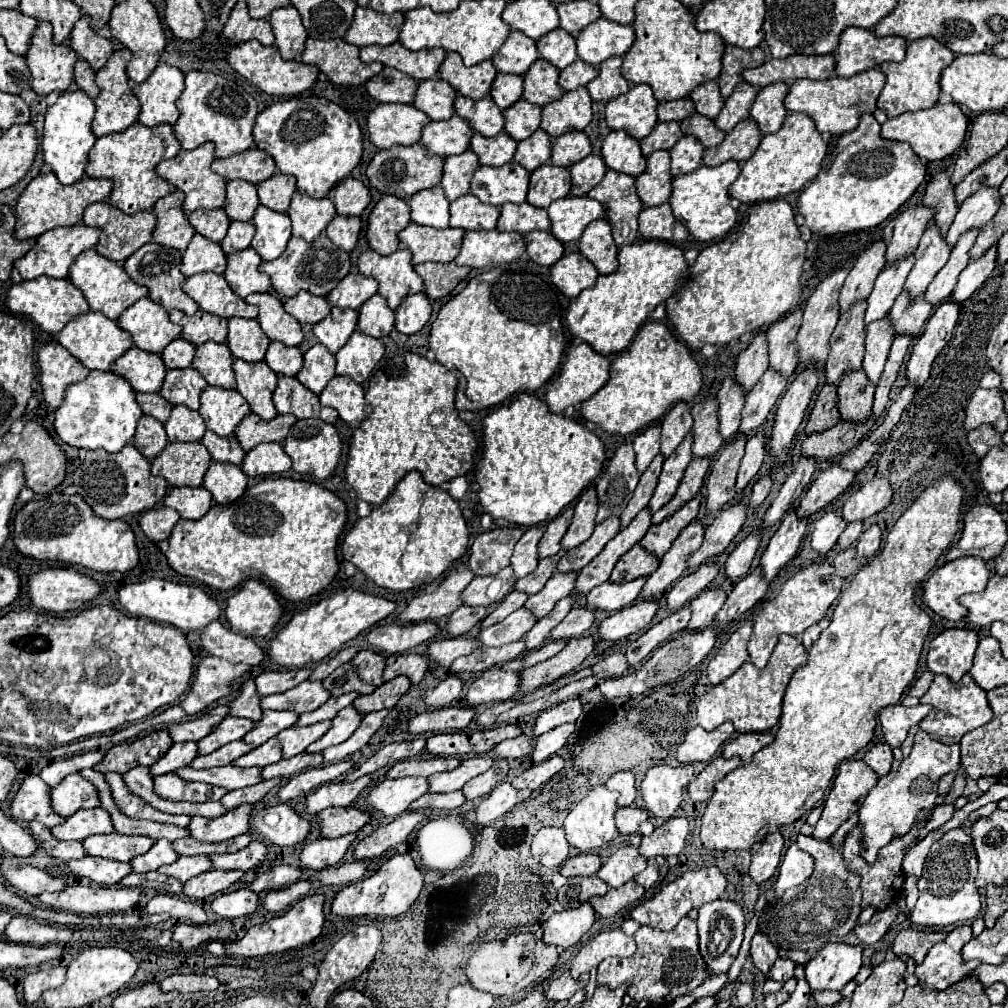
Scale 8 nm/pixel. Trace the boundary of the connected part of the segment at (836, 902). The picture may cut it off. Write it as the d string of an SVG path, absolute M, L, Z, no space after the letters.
M798 835L796 843L800 849L812 855L814 873L808 881L788 889L788 893L784 893L782 897L774 897L774 881L760 885L760 893L766 897L768 905L758 919L758 931L764 933L778 949L822 949L826 943L842 939L856 927L858 915L862 911L860 877L852 869L848 869L842 857L842 847L834 847L830 839L818 841L814 837Z

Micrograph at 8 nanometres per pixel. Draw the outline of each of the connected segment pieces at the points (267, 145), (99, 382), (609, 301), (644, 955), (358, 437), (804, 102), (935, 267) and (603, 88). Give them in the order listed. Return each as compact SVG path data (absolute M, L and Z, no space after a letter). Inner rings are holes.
M300 95L272 103L258 113L252 135L256 147L272 155L280 173L296 177L298 193L310 197L326 197L340 179L352 173L362 155L358 121L336 103L316 95Z
M90 371L84 381L72 383L66 389L62 405L56 409L54 429L68 445L116 453L134 437L140 417L140 405L136 403L134 391L126 379L104 371Z
M638 241L632 245L624 245L618 253L618 269L610 275L600 275L594 287L584 289L576 299L572 299L566 311L566 325L574 337L580 337L588 343L596 353L610 355L620 353L634 339L640 325L646 321L648 313L654 311L660 303L664 303L678 287L682 287L688 279L688 263L684 261L684 251L676 245L664 241Z
M684 917L672 931L640 927L634 935L634 941L638 949L632 957L608 957L598 965L598 985L618 987L620 983L630 983L628 995L636 1003L648 999L656 1007L666 1007L678 995L688 993L708 979L708 971L704 971L704 961L700 961L698 931L694 919Z
M414 353L384 361L372 373L366 391L372 413L354 429L346 463L346 481L358 499L380 505L392 493L398 479L412 469L422 473L426 483L444 485L474 467L476 437L458 419L454 393L454 373L438 361L428 361Z
M868 69L868 71L862 71L848 79L836 77L836 75L826 81L800 79L790 85L788 95L784 99L784 107L794 113L806 113L814 121L814 125L820 133L842 135L842 133L852 131L852 127L856 127L856 123L860 121L860 115L864 111L876 109L876 99L878 99L878 93L882 91L884 83L886 83L884 73L878 69Z
M928 225L928 229L924 231L920 245L916 249L916 265L910 271L904 289L914 297L922 295L928 287L928 283L934 279L934 275L946 265L948 257L950 257L952 247L946 243L946 239L940 233L938 225Z
M610 57L600 65L598 77L586 85L592 101L610 101L630 89L628 81L620 75L620 65L622 57Z

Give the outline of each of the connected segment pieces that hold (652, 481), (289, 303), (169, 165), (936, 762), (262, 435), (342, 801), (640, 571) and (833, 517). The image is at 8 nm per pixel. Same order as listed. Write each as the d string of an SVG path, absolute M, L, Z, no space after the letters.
M658 453L654 457L654 461L648 465L648 469L642 473L640 483L638 483L638 487L634 491L634 497L630 499L630 503L622 511L622 517L620 517L622 519L622 527L626 527L638 515L638 511L642 511L648 505L650 497L654 495L654 489L656 489L656 483L658 483L658 475L662 471L662 463L664 463L664 455Z
M300 291L296 297L284 301L286 313L290 313L298 323L318 323L330 315L330 305L324 297L312 297L308 291Z
M204 143L192 151L180 151L180 155L176 155L172 159L164 159L160 165L156 165L156 173L184 193L182 209L186 213L200 209L200 207L202 209L218 209L224 205L224 183L226 183L226 179L222 179L220 175L216 175L210 169L212 161L216 159L212 155L212 151L214 151L212 143Z
M924 731L916 733L916 741L912 753L902 759L900 767L886 777L880 777L876 787L868 791L860 811L858 811L858 825L862 829L860 841L860 857L872 865L876 861L878 851L888 845L896 837L904 837L918 821L922 811L932 811L936 807L938 797L938 779L944 773L956 771L960 767L960 747L958 745L944 745L934 739L928 739Z
M250 413L236 427L234 435L236 435L240 447L244 451L250 451L260 443L268 443L268 441L282 443L294 421L296 421L294 415L276 415L272 421L260 421L258 415Z
M364 775L352 783L340 781L340 783L330 783L330 785L322 785L320 789L316 789L308 799L306 799L306 811L308 813L318 813L322 809L328 807L346 807L350 803L354 803L358 799L358 795L372 785L372 775Z
M638 543L626 551L622 555L622 559L616 563L612 575L610 575L610 581L614 583L622 583L622 581L632 581L632 579L638 579L642 575L650 575L658 569L658 563L660 559L652 553L648 553L644 547L640 547Z
M828 511L824 513L812 531L812 547L818 553L828 553L832 549L832 545L838 541L840 533L846 529L846 521L842 519L842 515L838 511Z

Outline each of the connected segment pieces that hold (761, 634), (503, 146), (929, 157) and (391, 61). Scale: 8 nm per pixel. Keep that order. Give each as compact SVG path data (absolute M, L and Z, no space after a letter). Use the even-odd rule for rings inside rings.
M814 563L810 567L800 569L792 579L788 579L782 585L782 591L778 593L778 597L772 599L770 603L766 603L764 609L756 615L754 631L752 631L750 641L748 641L750 661L756 667L764 669L768 659L770 659L770 655L772 655L772 649L774 649L778 637L782 633L800 635L810 625L818 623L826 615L826 611L832 605L832 601L838 597L840 587L842 587L842 579L834 575L834 567L830 563Z
M500 131L494 137L482 137L482 135L472 135L470 139L470 151L478 155L480 165L504 165L512 161L514 151L516 151L516 141L504 131Z
M946 103L946 105L934 105L930 109L922 109L918 113L902 113L894 119L888 119L882 125L880 135L882 139L910 143L912 151L924 161L940 161L952 155L964 143L966 129L968 129L968 121L962 115L960 107L956 103Z
M392 43L392 45L386 45L386 47L368 45L368 47L360 49L360 59L364 63L380 61L382 65L394 67L394 69L406 73L408 77L412 77L416 81L436 77L438 67L442 65L444 57L446 57L446 51L438 49L438 47L436 49L408 51L400 43Z

